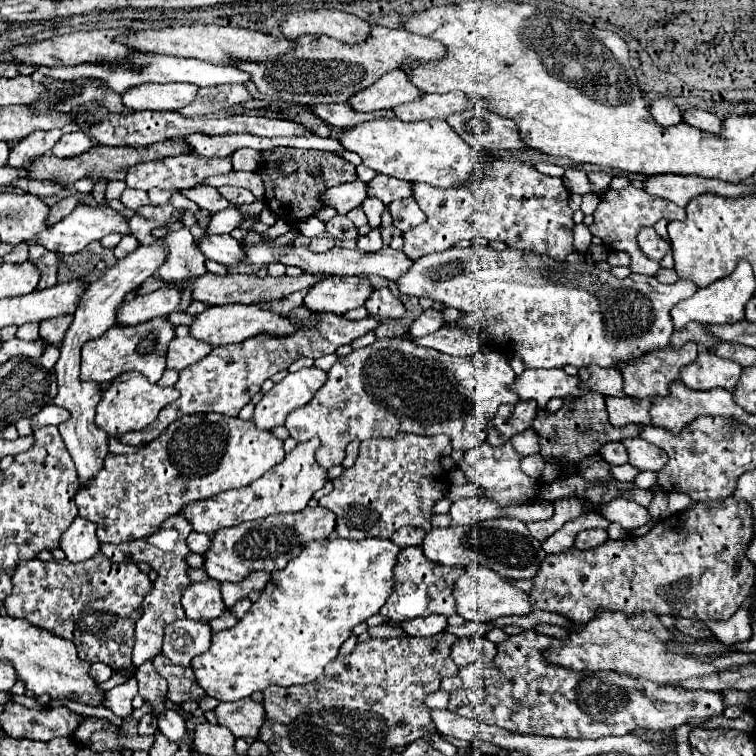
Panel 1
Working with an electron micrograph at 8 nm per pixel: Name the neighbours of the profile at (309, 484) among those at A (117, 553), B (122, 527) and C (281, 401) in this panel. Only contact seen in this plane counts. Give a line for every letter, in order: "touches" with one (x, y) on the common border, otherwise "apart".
A: touches (188, 520)
B: touches (233, 488)
C: apart

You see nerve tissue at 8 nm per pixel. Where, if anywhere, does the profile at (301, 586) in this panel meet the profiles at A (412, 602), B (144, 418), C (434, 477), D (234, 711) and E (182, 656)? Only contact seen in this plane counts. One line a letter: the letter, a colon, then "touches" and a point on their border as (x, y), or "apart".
A: touches (392, 580)
B: apart
C: touches (363, 538)
D: touches (235, 700)
E: touches (202, 652)

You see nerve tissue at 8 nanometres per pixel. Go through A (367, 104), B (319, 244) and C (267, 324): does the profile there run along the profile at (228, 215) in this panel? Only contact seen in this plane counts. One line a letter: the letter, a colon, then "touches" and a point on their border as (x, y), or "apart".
A: apart
B: apart
C: apart

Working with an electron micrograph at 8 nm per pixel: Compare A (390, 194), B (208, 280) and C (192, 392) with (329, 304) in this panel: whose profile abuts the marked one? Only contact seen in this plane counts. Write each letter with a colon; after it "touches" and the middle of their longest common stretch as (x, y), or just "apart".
A: apart
B: touches (316, 283)
C: touches (321, 311)

